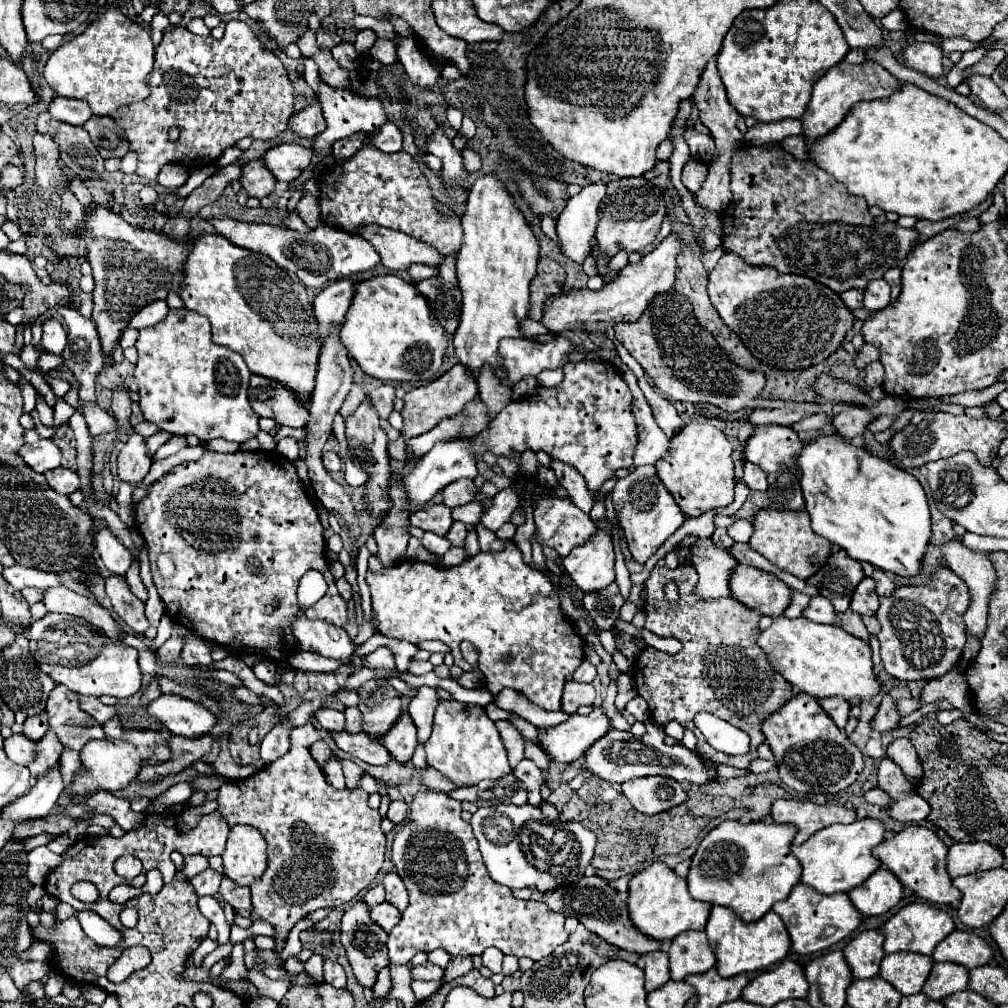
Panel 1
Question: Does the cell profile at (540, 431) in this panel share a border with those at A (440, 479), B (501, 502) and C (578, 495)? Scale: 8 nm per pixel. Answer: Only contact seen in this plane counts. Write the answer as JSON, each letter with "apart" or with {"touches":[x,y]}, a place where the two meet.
{"A":{"touches":[469,451]},"B":"apart","C":{"touches":[577,472]}}

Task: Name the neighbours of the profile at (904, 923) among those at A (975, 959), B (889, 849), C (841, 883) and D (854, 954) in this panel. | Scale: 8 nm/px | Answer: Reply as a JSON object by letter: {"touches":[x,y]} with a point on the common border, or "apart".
{"A":{"touches":[942,940]},"B":{"touches":[933,903]},"C":"apart","D":{"touches":[883,941]}}

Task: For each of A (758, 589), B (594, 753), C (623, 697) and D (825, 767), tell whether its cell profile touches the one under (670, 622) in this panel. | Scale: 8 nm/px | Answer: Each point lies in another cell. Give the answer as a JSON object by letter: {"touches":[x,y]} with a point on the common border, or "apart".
{"A":{"touches":[746,606]},"B":{"touches":[656,722]},"C":{"touches":[634,682]},"D":{"touches":[770,714]}}

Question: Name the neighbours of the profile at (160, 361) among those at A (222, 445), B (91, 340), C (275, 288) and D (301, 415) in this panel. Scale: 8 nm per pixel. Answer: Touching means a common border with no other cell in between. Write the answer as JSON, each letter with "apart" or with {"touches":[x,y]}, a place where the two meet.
{"A":{"touches":[225,440]},"B":"apart","C":{"touches":[218,344]},"D":{"touches":[248,400]}}

